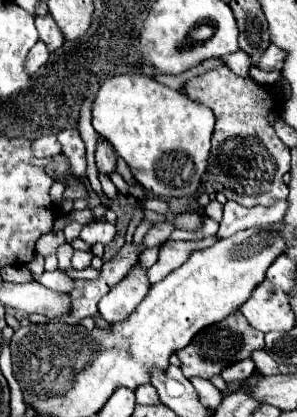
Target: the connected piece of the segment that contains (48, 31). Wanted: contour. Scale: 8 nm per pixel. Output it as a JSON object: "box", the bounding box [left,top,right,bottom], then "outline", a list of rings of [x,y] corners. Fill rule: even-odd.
{"box":[36,16,64,52],"outline":[[[42,16],[42,18],[36,18],[36,28],[40,32],[40,40],[50,48],[50,52],[58,50],[62,44],[64,44],[64,36],[60,32],[60,28],[56,26],[56,22],[52,20],[52,16]]]}

